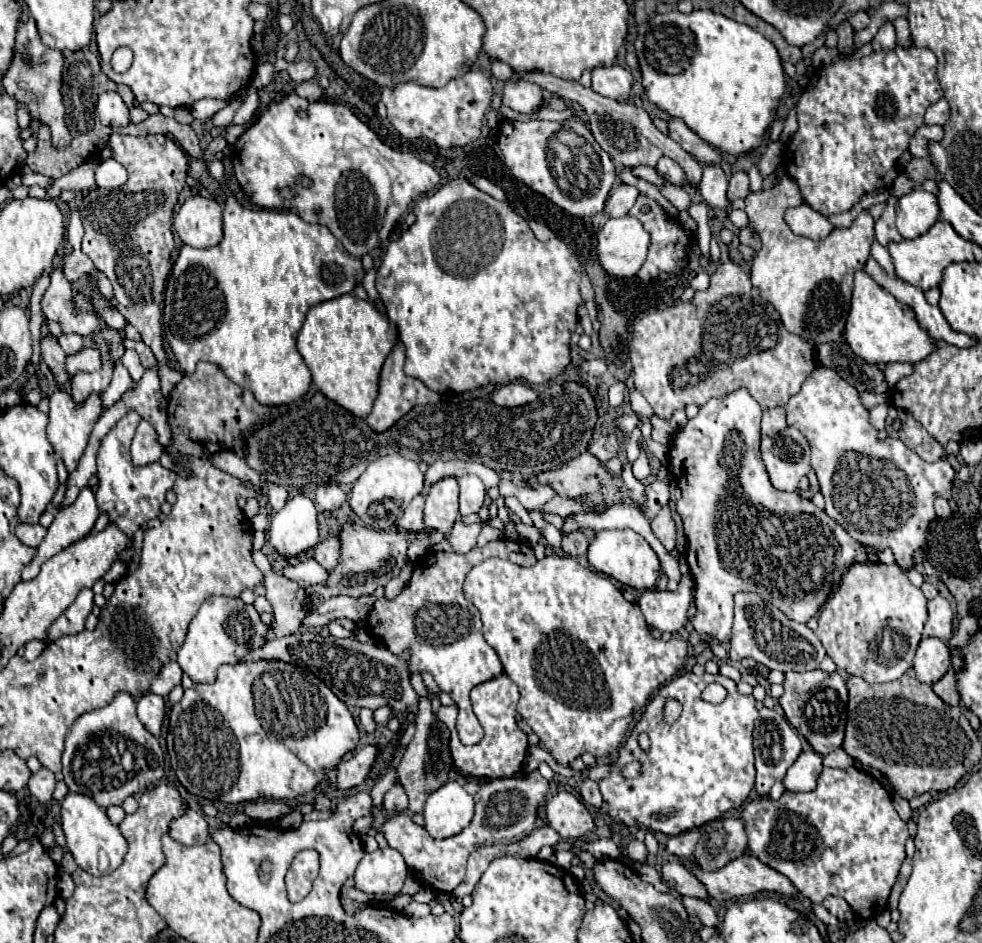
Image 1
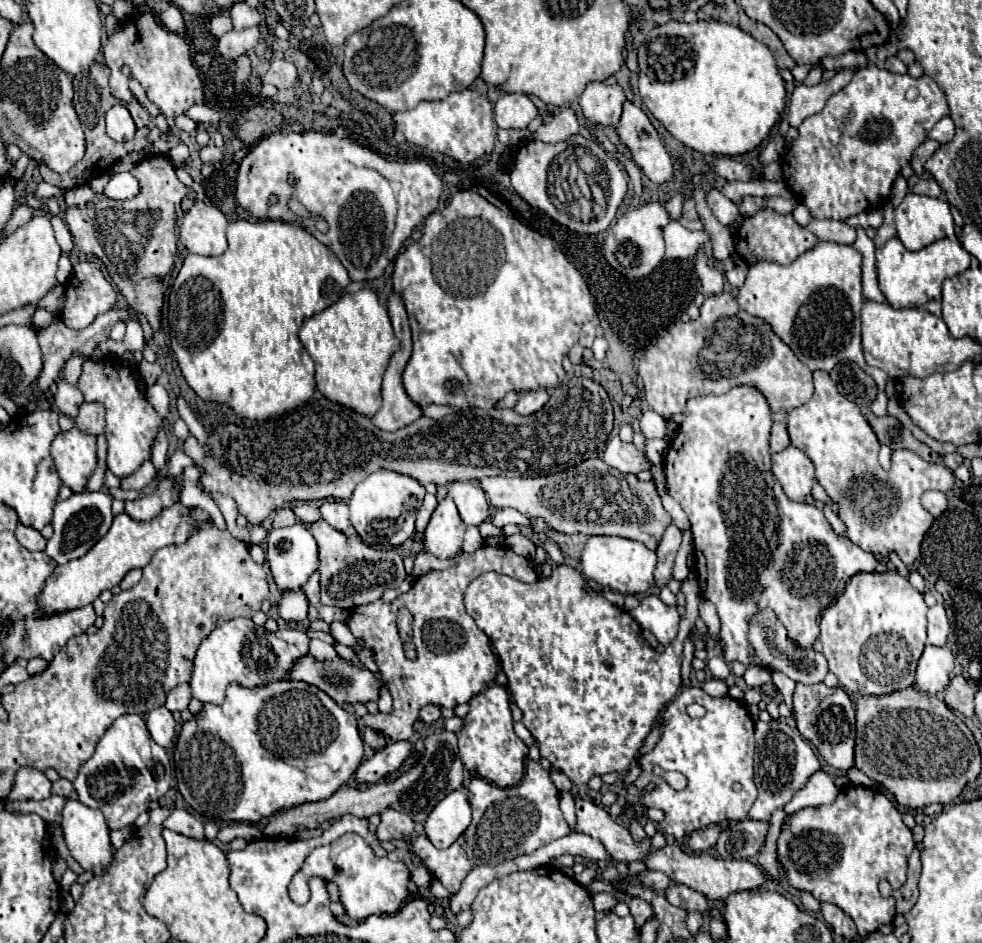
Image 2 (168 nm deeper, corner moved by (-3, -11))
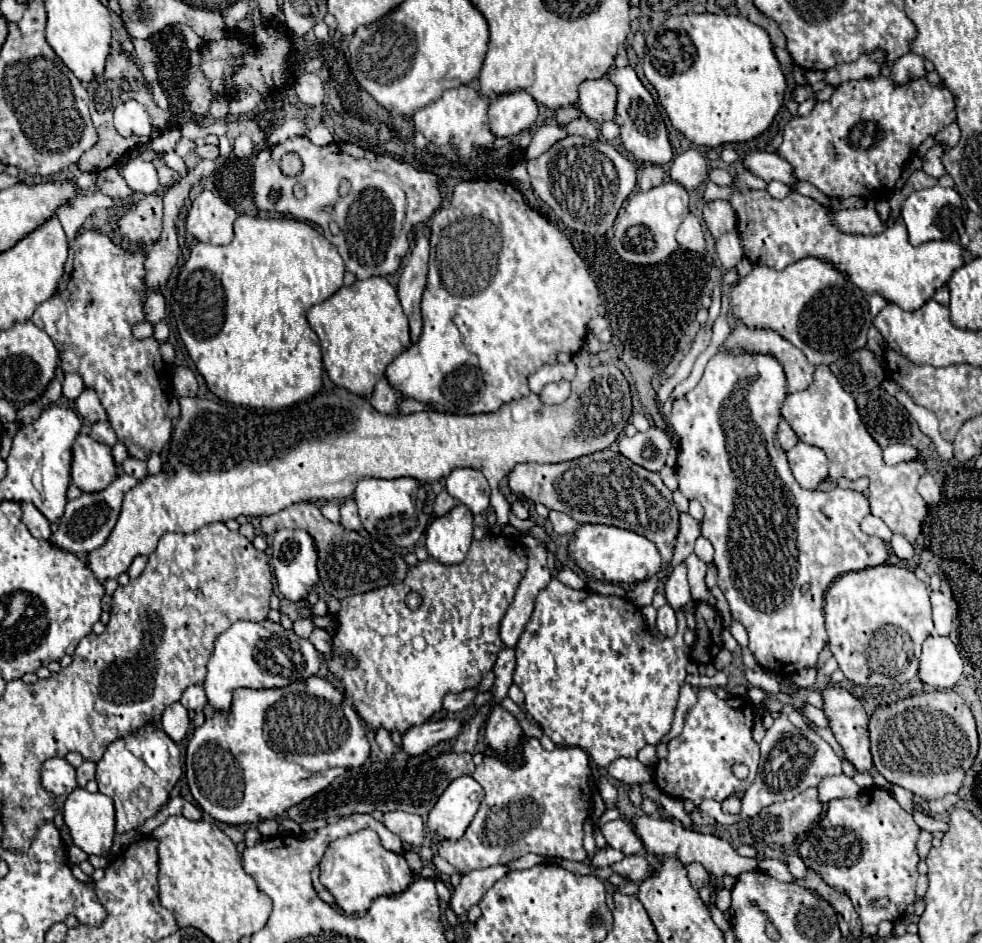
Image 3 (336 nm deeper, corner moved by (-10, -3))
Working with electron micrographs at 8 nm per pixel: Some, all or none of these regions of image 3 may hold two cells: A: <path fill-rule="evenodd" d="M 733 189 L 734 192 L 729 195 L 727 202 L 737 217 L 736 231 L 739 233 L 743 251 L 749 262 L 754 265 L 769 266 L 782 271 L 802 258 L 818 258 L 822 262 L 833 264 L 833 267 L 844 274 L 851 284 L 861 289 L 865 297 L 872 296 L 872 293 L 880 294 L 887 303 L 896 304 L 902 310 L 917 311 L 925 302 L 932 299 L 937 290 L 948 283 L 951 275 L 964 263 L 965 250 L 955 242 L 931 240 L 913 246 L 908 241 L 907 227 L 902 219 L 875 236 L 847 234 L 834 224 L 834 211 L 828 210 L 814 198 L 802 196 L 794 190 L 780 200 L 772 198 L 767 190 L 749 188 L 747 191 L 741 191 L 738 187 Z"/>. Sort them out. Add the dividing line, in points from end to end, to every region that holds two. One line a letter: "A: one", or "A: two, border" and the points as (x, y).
A: one

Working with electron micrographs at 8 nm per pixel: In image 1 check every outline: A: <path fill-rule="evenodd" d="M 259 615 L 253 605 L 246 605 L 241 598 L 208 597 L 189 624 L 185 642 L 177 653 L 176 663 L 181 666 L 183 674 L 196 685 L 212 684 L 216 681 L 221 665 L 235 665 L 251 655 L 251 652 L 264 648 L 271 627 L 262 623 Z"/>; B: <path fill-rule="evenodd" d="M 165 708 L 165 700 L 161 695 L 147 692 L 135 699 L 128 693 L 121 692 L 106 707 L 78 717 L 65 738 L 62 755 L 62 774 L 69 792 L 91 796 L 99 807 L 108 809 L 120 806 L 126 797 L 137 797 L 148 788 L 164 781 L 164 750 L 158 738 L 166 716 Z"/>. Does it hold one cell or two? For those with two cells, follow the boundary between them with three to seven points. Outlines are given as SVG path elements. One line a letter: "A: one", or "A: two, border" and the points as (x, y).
A: one
B: two, border (136, 699), (135, 712), (138, 720), (157, 738)

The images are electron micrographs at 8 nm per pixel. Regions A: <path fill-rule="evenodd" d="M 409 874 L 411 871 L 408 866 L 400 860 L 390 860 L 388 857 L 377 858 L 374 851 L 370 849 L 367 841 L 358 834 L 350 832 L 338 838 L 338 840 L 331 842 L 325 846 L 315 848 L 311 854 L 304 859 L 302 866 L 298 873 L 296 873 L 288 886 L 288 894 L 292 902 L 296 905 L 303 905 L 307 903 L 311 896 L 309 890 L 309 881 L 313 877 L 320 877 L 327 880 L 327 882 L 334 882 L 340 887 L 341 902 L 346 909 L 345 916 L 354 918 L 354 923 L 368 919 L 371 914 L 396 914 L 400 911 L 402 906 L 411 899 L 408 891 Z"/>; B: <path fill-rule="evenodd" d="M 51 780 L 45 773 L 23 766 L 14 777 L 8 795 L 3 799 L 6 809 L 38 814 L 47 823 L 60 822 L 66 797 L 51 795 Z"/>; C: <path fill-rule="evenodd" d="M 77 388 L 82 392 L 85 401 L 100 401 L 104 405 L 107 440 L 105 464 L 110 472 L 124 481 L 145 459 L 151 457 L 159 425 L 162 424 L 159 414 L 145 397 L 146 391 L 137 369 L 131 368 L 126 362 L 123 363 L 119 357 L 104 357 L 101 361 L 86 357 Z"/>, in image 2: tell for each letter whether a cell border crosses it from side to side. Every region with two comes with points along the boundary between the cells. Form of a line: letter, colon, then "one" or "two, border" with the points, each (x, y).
A: one
B: two, border (51, 795), (43, 799), (14, 800), (5, 803)
C: one

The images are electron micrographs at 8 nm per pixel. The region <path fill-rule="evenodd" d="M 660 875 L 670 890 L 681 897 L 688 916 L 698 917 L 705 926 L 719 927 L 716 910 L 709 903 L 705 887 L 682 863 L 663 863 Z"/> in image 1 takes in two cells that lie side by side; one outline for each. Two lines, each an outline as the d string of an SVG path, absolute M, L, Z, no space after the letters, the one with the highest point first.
M663 863L660 870L661 879L672 892L687 897L698 897L709 900L709 895L702 883L689 872L682 863Z
M682 896L681 901L687 910L688 916L698 917L699 921L705 926L719 927L716 910L711 906L709 900Z

